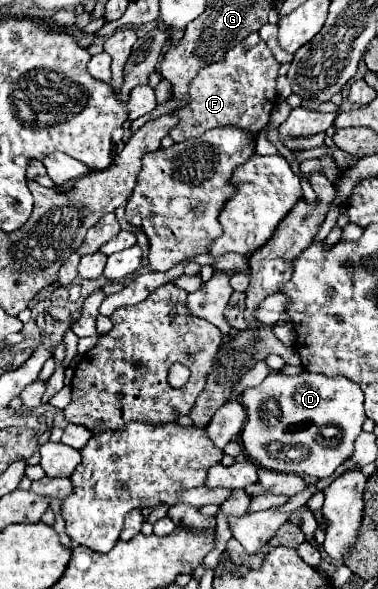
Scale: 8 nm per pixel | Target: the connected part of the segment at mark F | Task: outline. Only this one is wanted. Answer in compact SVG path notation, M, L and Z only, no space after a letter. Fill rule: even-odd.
M259 33L249 35L233 49L229 49L221 61L199 69L197 77L189 83L187 103L173 111L173 115L179 117L179 123L169 131L171 139L175 143L185 141L191 137L199 137L209 129L225 125L235 125L257 135L267 125L269 115L277 103L277 69L279 63L273 59Z

